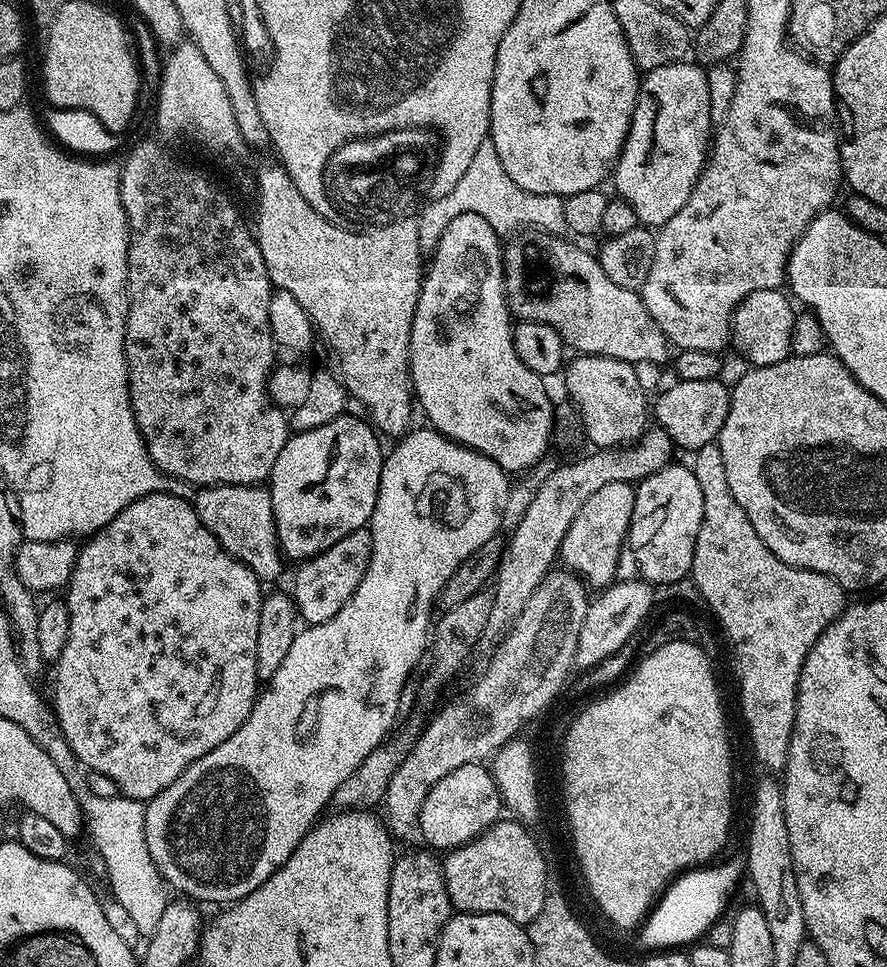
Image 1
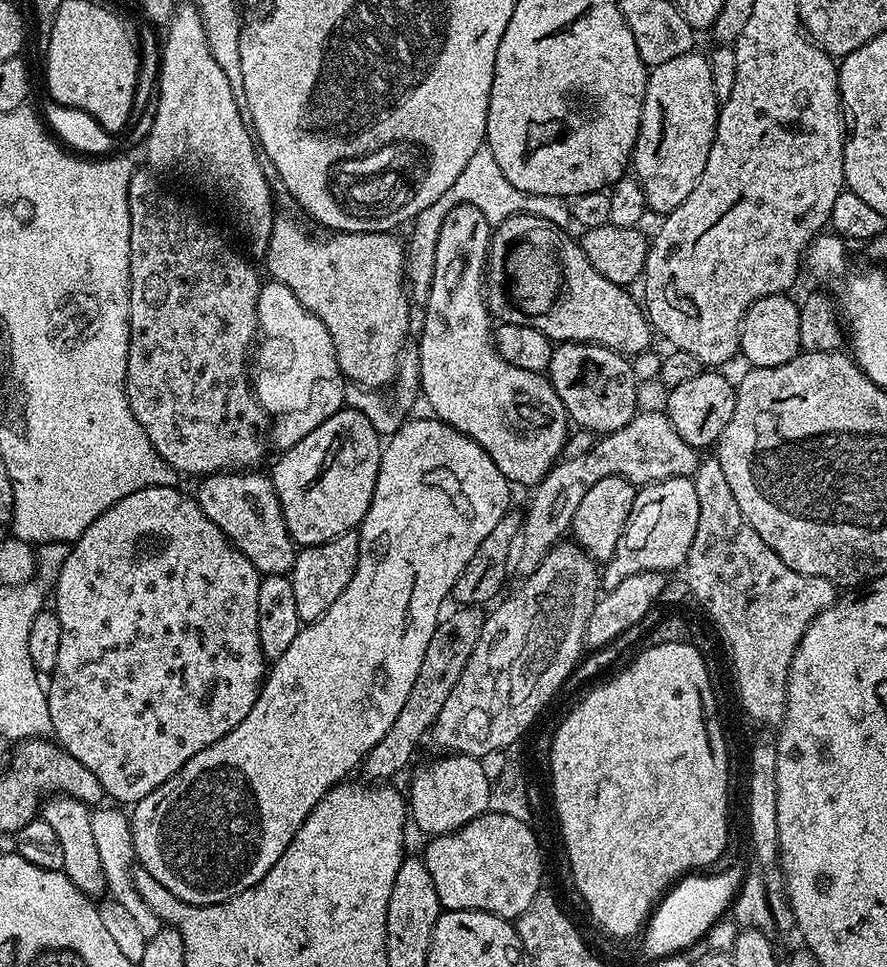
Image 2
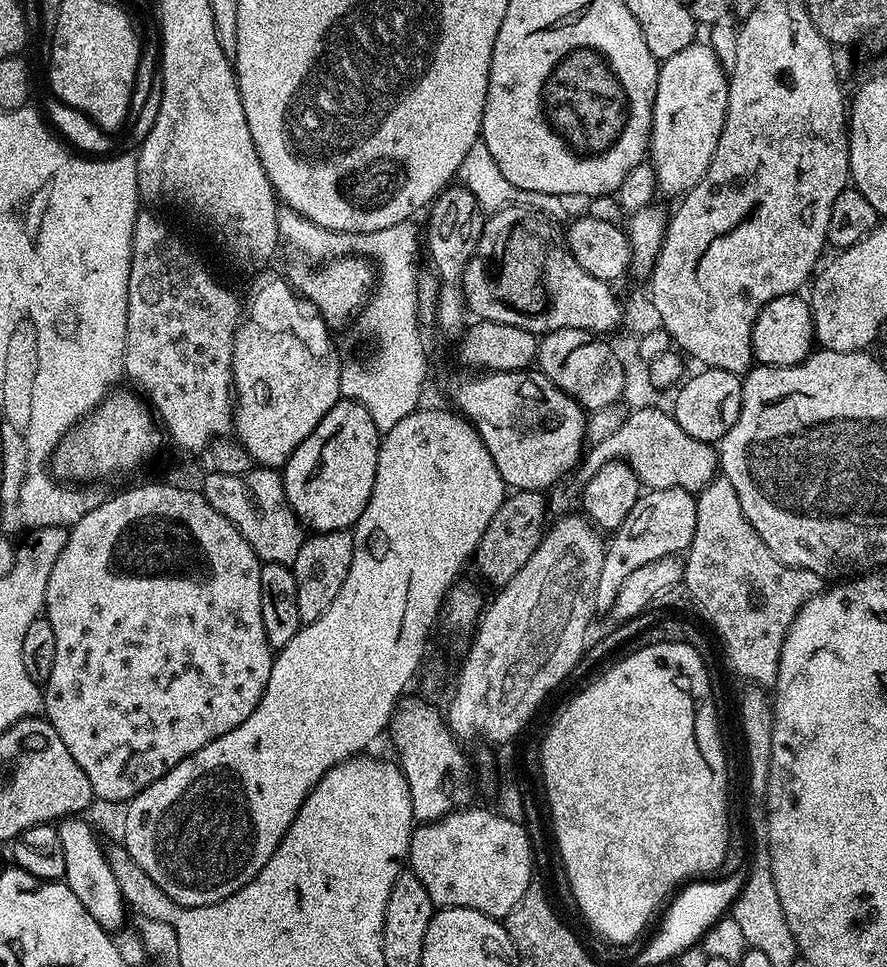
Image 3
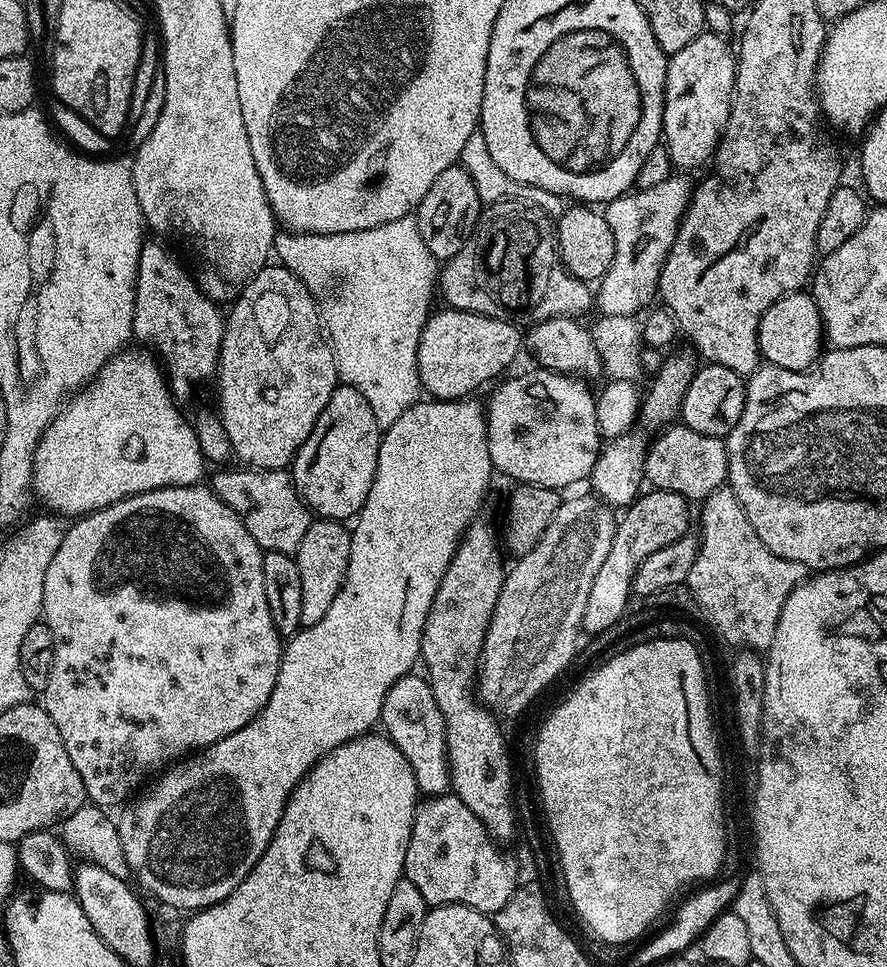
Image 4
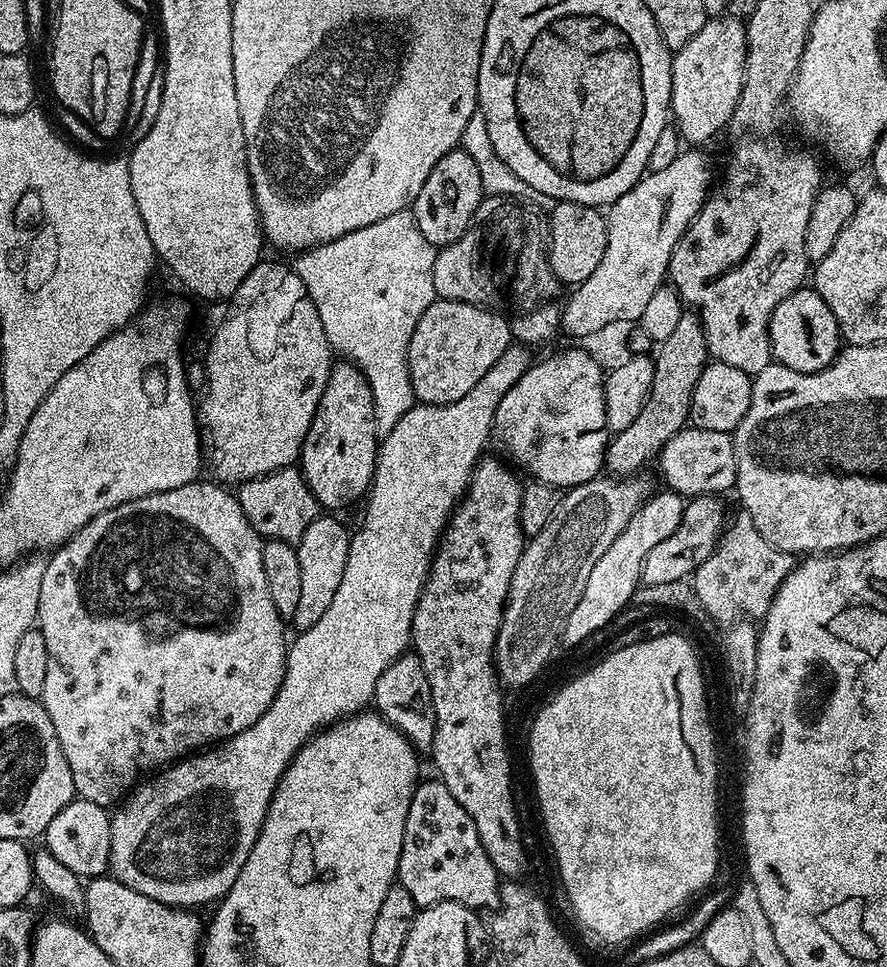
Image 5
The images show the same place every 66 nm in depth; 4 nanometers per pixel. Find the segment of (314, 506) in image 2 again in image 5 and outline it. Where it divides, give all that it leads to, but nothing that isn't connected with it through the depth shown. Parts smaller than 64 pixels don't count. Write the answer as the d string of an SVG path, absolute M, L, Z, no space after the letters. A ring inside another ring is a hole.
M333 363L326 390L310 422L310 430L300 447L298 467L317 502L328 510L352 504L371 489L376 469L378 433L374 418L374 398L366 378L354 364Z

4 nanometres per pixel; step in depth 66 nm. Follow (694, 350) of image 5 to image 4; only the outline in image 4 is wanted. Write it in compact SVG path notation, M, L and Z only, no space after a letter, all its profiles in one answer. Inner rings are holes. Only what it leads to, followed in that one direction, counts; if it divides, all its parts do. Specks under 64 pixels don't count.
M676 352L673 356L665 355L661 368L651 377L652 385L649 386L648 393L647 390L643 393L638 426L623 432L618 438L607 441L600 449L592 467L591 491L613 509L623 510L633 504L645 487L644 463L648 457L650 436L644 432L659 433L679 417L682 398L686 398L686 390L690 390L690 382L696 377L698 367L697 361L689 356L684 352Z

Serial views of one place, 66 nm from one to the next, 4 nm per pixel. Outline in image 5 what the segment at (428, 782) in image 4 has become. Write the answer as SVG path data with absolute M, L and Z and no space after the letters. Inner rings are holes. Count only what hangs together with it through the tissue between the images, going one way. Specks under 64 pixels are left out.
M415 654L399 656L394 662L390 662L390 666L386 666L386 670L382 670L382 678L378 678L376 683L374 708L411 742L413 748L431 749L436 729L434 702L430 698L430 682L426 678L426 670L419 656Z

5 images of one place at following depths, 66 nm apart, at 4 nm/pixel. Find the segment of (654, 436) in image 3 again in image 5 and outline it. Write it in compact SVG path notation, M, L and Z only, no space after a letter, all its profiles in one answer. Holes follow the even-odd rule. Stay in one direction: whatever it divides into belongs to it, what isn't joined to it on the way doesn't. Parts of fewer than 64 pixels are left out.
M686 426L658 453L660 472L669 489L685 498L731 493L736 486L736 459L733 433L722 430L702 430Z

